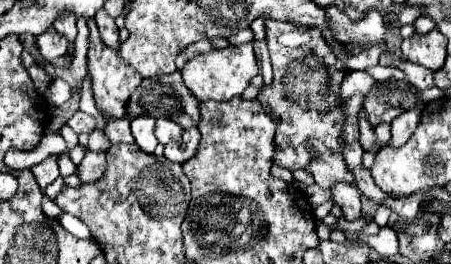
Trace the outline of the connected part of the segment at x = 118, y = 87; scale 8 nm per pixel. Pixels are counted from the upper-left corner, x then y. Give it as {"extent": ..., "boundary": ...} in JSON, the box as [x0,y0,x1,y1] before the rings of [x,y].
{"extent":[88,20,142,118],"boundary":[[[88,20],[90,28],[90,50],[88,50],[88,74],[92,78],[92,90],[94,90],[94,100],[96,108],[104,114],[104,118],[128,118],[126,114],[126,102],[132,98],[134,90],[142,82],[142,76],[136,74],[132,66],[126,66],[122,62],[122,56],[114,50],[110,50],[98,36],[98,28],[94,20]]]}

